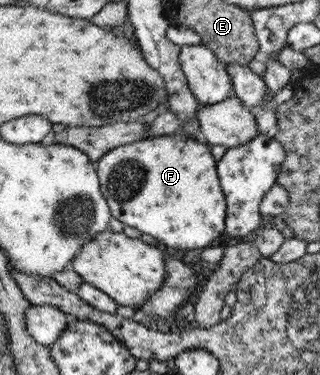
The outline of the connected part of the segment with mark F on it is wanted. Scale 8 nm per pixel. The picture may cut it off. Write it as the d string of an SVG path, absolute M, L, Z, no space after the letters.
M172 132L111 148L94 164L110 214L122 224L180 250L209 247L222 234L226 202L208 144Z

